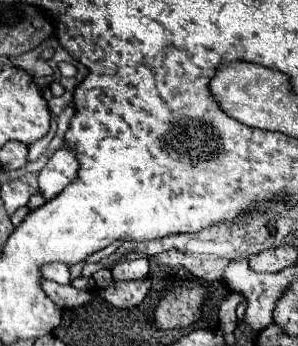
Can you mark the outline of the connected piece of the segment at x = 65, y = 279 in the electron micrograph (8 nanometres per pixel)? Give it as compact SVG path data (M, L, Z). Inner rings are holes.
M62 263L46 265L46 267L42 267L42 273L44 273L44 277L48 277L50 281L56 281L56 283L60 283L60 285L70 285L70 283L72 283L68 267L62 265Z

